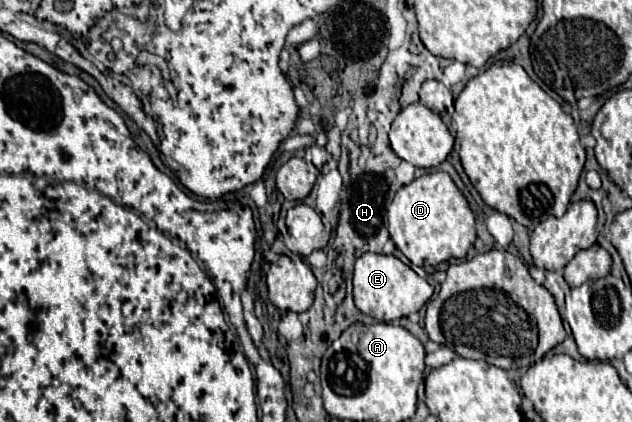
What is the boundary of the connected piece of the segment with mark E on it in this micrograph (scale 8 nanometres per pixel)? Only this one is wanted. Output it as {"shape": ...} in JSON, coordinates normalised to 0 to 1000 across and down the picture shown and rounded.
{"shape":[[[576,600],[563,614],[560,628],[560,718],[563,727],[598,756],[598,761],[627,761],[636,751],[646,751],[649,742],[661,737],[687,694],[687,680],[668,661],[661,647],[655,647],[646,628],[639,628],[623,604],[608,600]]]}

